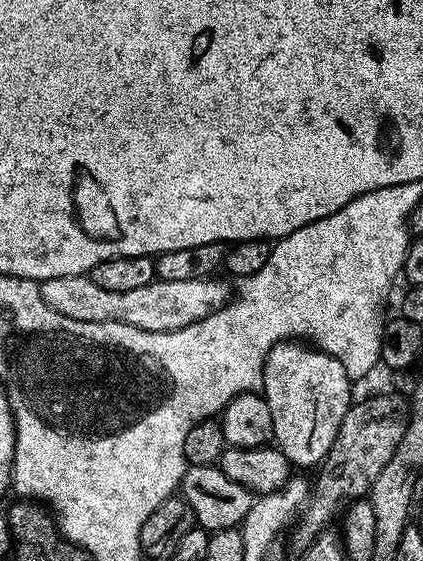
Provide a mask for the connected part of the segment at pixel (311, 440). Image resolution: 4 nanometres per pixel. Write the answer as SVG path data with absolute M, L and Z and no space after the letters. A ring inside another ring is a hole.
M284 341L273 345L269 357L263 366L263 390L261 392L269 405L269 413L273 413L274 442L287 460L296 468L311 467L323 462L329 453L333 441L337 437L337 429L341 429L341 421L351 408L353 380L345 373L345 365L332 355L311 345L299 341Z

